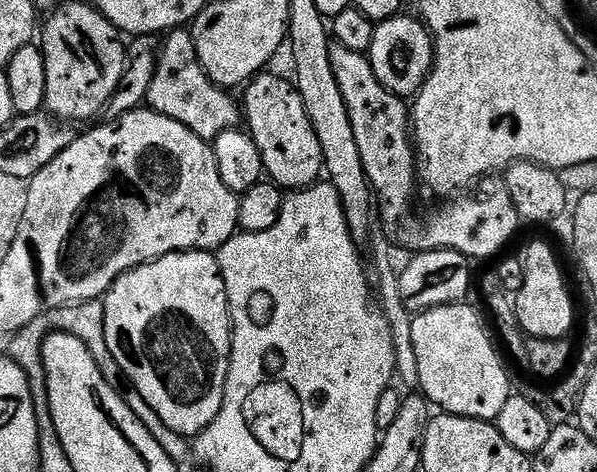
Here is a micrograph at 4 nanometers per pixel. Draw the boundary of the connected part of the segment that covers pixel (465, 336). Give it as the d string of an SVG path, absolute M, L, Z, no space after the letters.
M467 302L451 303L445 307L435 307L419 312L412 321L412 340L414 357L418 357L419 390L429 404L435 405L441 412L450 415L465 415L471 419L494 421L502 413L510 394L508 382L509 368L504 367L480 315Z

